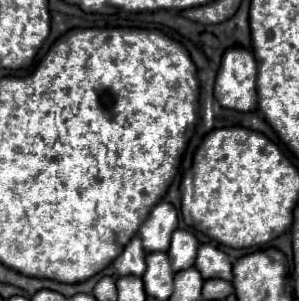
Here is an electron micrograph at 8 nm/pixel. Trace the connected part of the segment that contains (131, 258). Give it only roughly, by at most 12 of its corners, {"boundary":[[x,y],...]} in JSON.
{"boundary":[[134,236],[114,260],[120,276],[142,276],[146,250]]}

